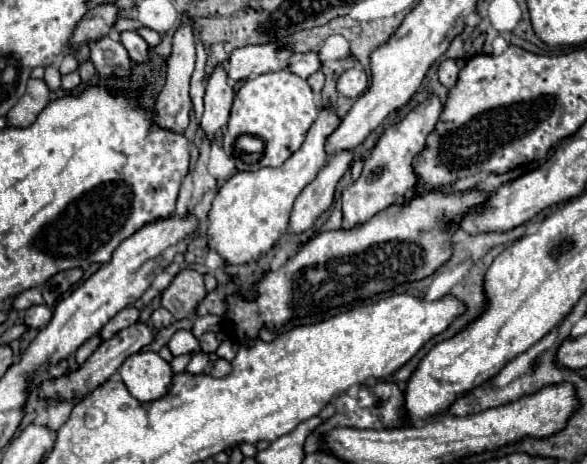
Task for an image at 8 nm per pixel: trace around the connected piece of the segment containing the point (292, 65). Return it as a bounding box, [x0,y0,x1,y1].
[289,52,321,78]

